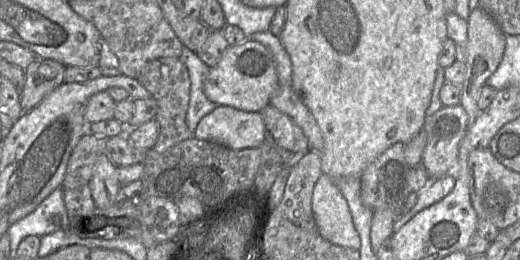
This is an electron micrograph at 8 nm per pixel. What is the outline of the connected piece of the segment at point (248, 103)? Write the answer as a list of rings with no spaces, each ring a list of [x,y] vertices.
[[[247,39],[239,45],[228,46],[219,62],[209,69],[203,90],[206,97],[217,105],[231,106],[246,112],[261,112],[270,103],[278,86],[271,52],[261,43]]]

